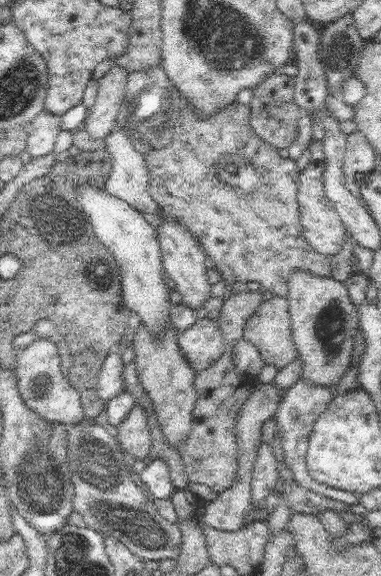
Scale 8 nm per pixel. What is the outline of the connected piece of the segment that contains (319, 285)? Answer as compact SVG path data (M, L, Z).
M294 270L288 280L288 314L292 340L302 360L302 380L316 386L334 388L352 362L354 334L360 332L358 308L352 304L346 286L338 280L314 276L306 270Z

